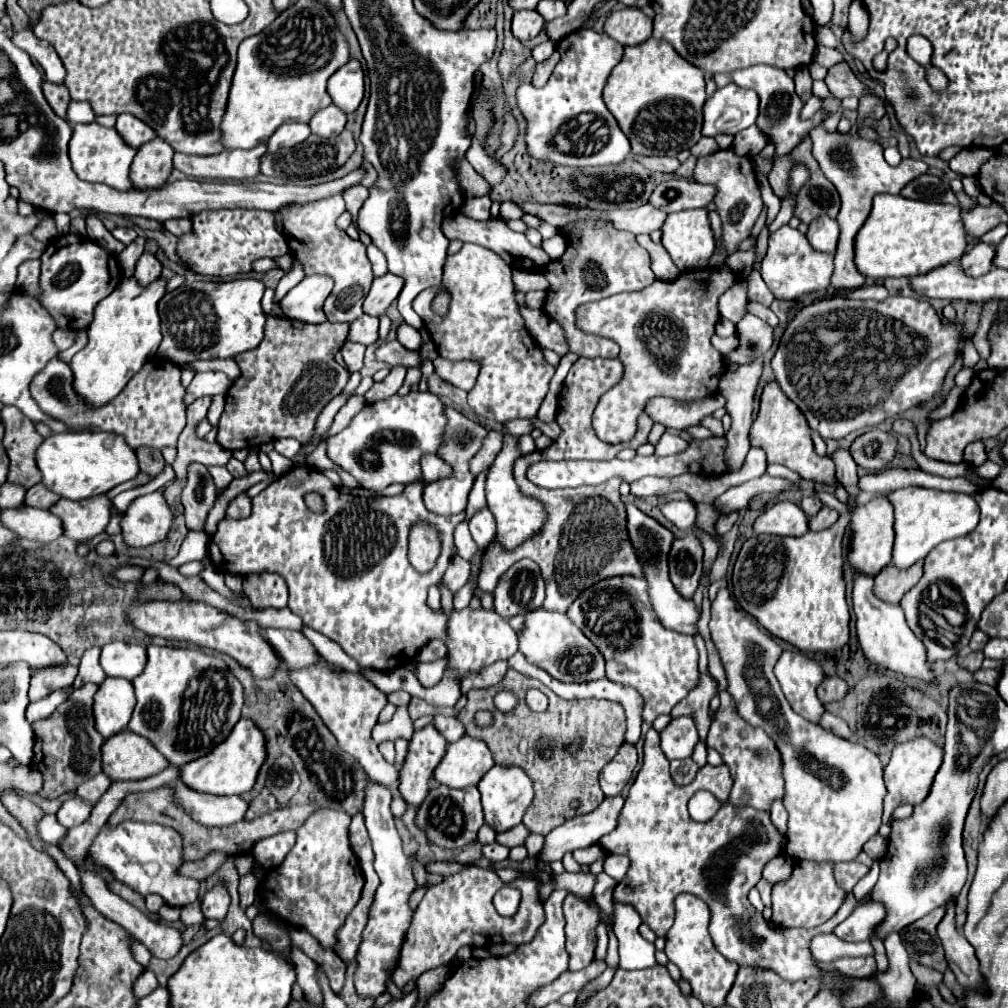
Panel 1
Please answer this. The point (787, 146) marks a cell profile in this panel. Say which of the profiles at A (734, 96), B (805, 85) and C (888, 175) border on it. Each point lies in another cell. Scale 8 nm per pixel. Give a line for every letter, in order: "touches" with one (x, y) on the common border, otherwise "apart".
A: touches (755, 93)
B: touches (797, 93)
C: touches (813, 128)

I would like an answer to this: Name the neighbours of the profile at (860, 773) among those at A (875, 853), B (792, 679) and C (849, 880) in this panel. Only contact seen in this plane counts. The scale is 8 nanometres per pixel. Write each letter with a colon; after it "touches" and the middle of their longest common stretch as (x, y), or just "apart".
A: touches (869, 839)
B: touches (785, 696)
C: touches (843, 861)

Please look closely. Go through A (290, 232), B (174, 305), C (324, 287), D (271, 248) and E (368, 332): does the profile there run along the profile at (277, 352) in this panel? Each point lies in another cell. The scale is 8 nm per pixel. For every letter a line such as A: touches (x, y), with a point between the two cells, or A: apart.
A: touches (338, 322)
B: touches (258, 343)
C: touches (306, 321)
D: apart
E: touches (348, 331)

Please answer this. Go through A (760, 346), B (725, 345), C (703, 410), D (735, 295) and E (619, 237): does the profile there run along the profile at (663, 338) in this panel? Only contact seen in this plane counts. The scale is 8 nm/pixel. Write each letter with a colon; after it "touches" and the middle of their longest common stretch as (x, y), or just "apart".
A: touches (724, 361)
B: touches (715, 347)
C: touches (677, 399)
D: touches (722, 295)
E: touches (599, 300)

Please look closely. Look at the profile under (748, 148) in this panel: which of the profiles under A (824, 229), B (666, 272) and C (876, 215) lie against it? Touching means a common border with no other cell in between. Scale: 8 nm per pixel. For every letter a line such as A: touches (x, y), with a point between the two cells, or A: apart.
A: apart
B: apart
C: apart

